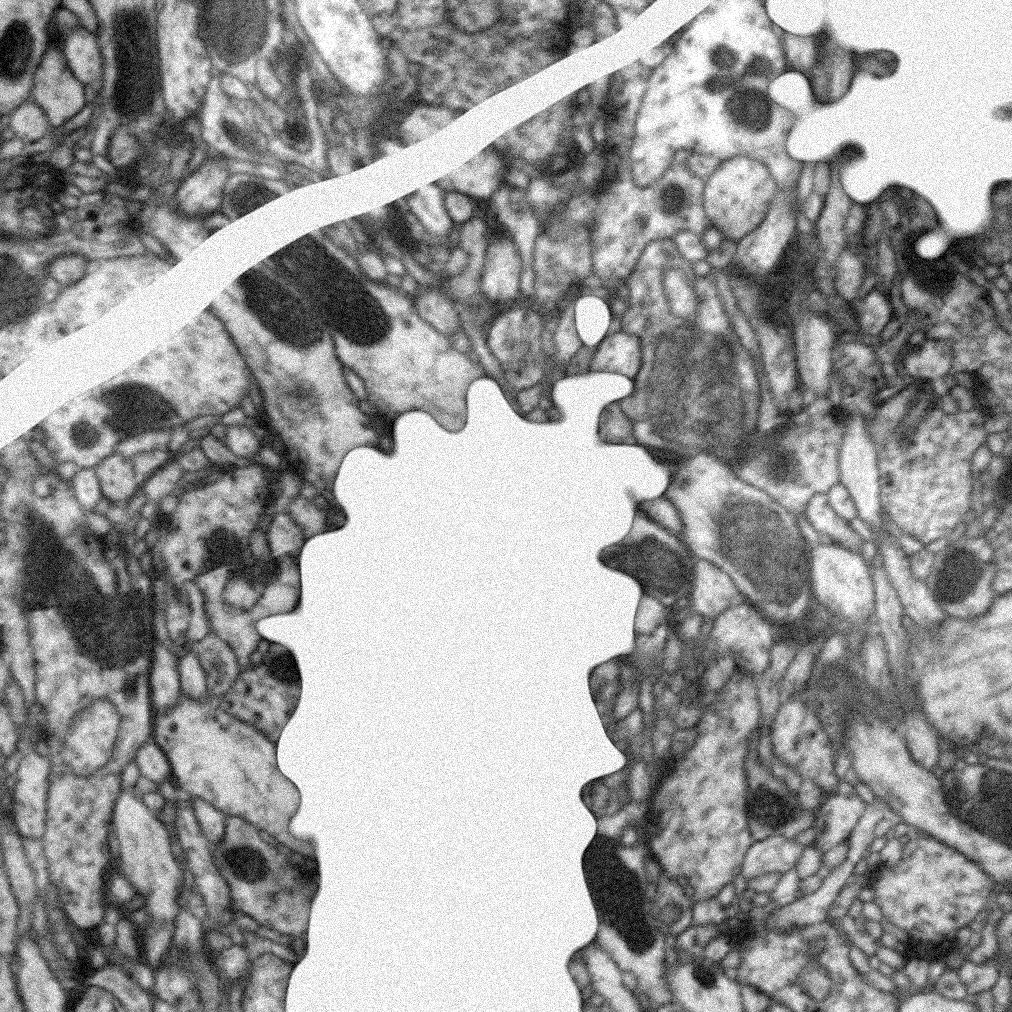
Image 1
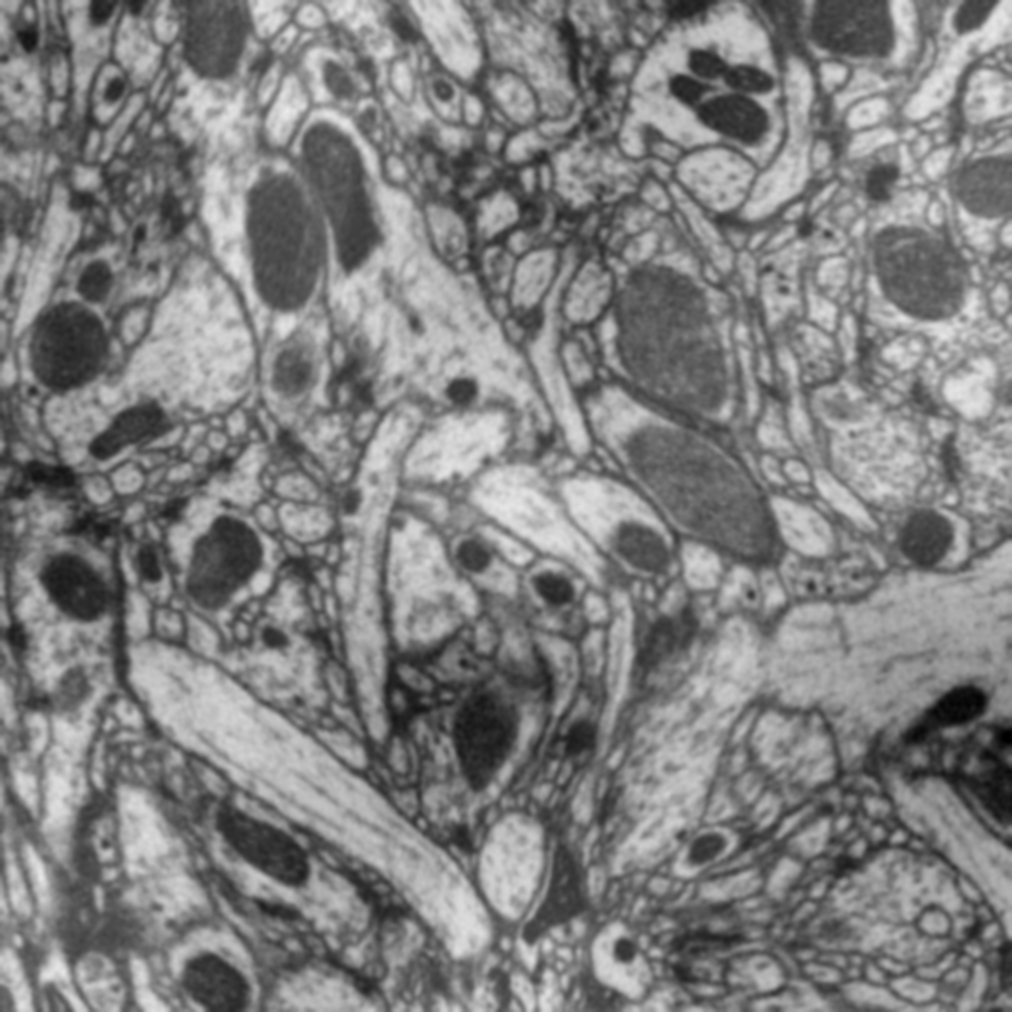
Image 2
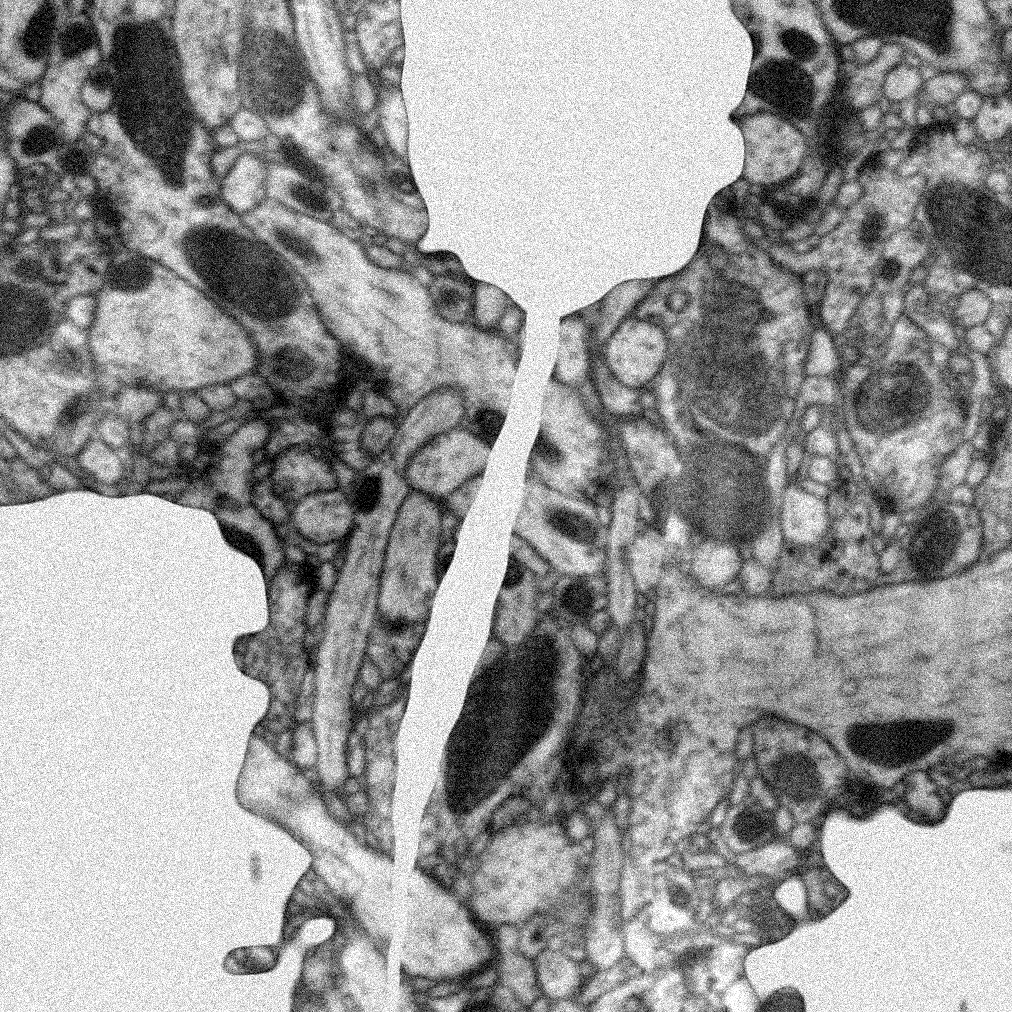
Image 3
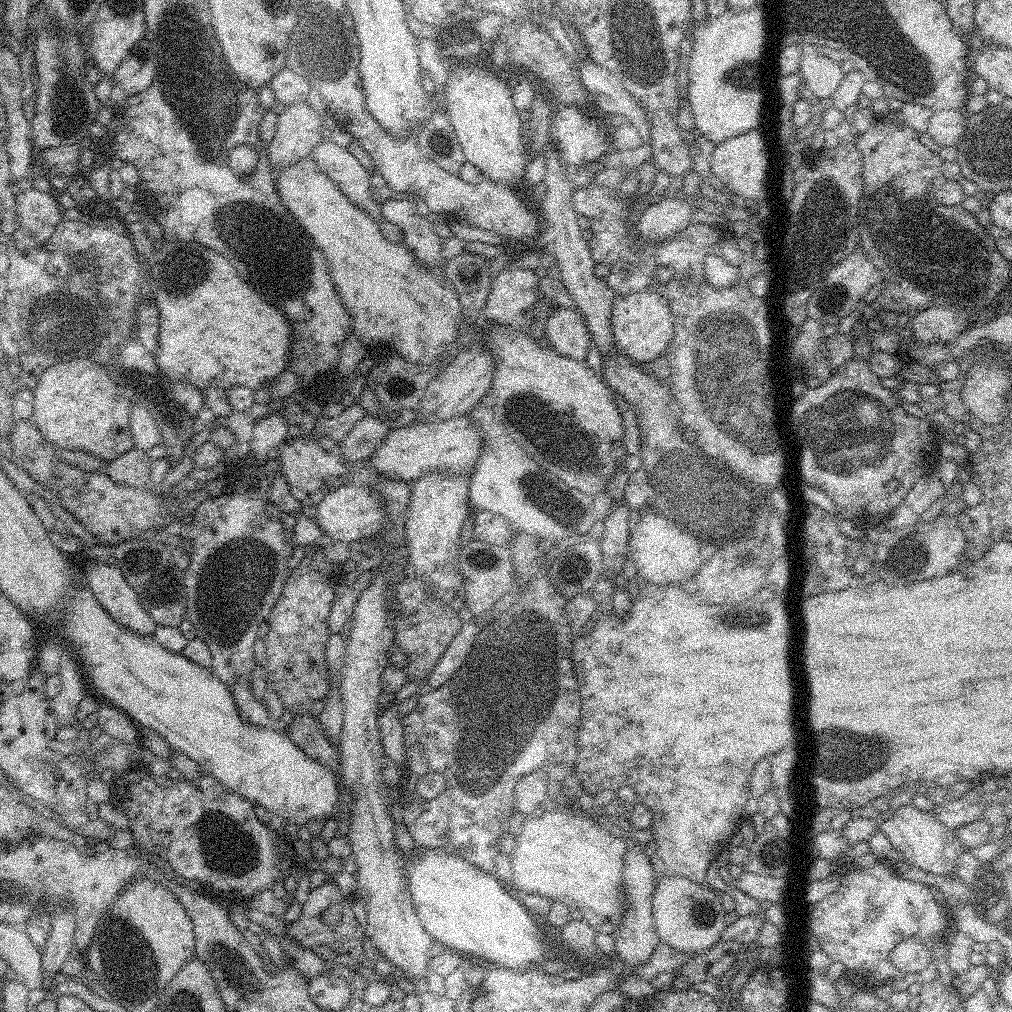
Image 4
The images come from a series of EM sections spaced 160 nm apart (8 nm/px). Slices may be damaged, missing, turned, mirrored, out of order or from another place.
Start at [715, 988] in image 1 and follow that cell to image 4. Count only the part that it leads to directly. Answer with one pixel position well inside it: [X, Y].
[689, 918]

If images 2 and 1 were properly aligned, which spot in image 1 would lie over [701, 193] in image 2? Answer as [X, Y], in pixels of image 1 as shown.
[725, 213]

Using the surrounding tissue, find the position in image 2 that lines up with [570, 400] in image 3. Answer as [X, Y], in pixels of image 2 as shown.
[527, 349]

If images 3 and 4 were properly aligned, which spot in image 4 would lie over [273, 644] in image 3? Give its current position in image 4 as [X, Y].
[293, 638]

